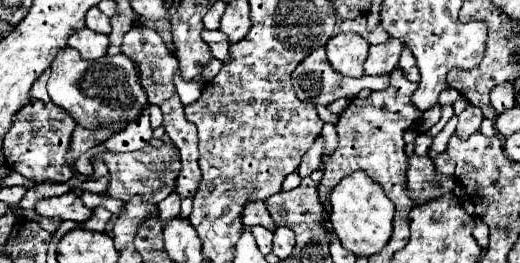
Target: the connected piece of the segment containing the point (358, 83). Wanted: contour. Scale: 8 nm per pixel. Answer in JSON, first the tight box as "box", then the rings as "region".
{"box":[292,46,388,104],"region":[[[320,46],[314,52],[310,52],[310,56],[306,56],[306,60],[302,60],[298,64],[298,68],[292,72],[292,86],[296,90],[296,96],[304,102],[312,102],[312,104],[330,104],[342,96],[350,98],[356,96],[362,88],[372,88],[372,90],[382,90],[388,86],[388,76],[362,76],[362,78],[346,78],[338,72],[334,72],[334,68],[330,66],[328,58],[326,58],[326,48]]]}

